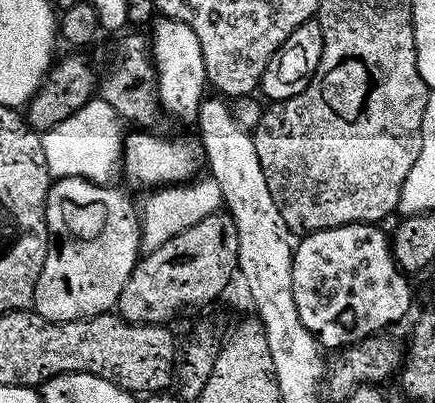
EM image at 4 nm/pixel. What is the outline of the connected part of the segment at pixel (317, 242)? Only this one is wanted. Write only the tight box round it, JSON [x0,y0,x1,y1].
[291,222,413,352]

